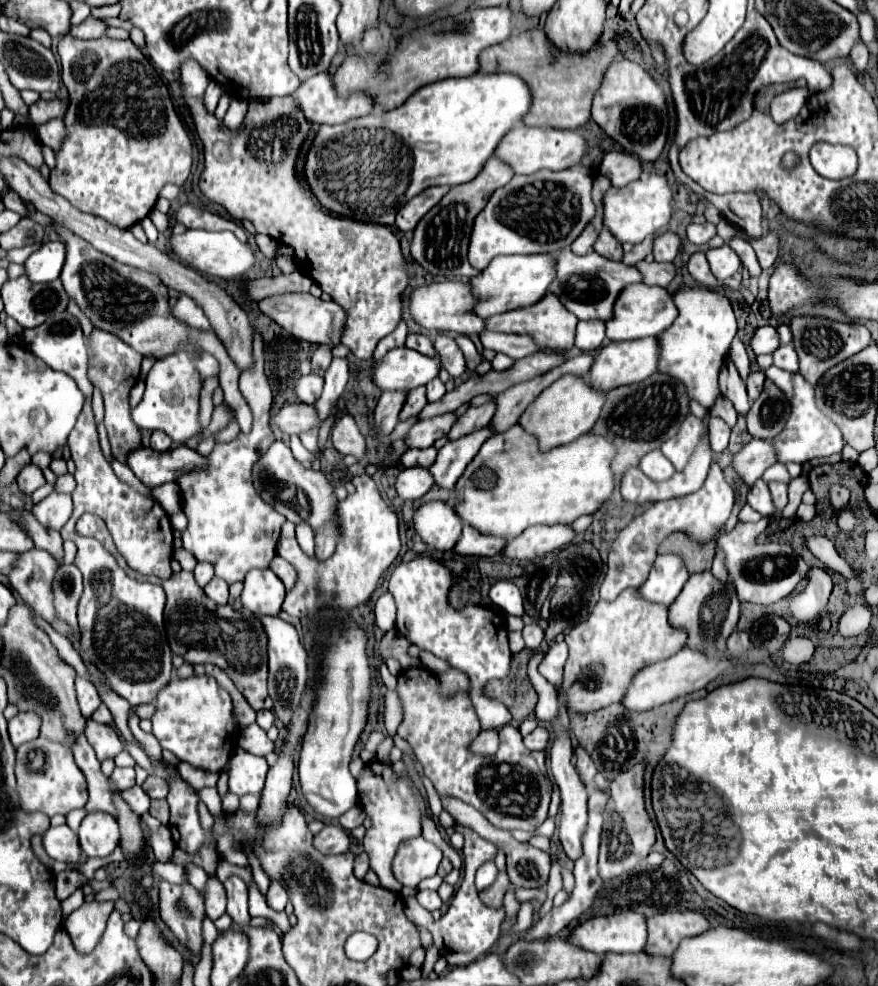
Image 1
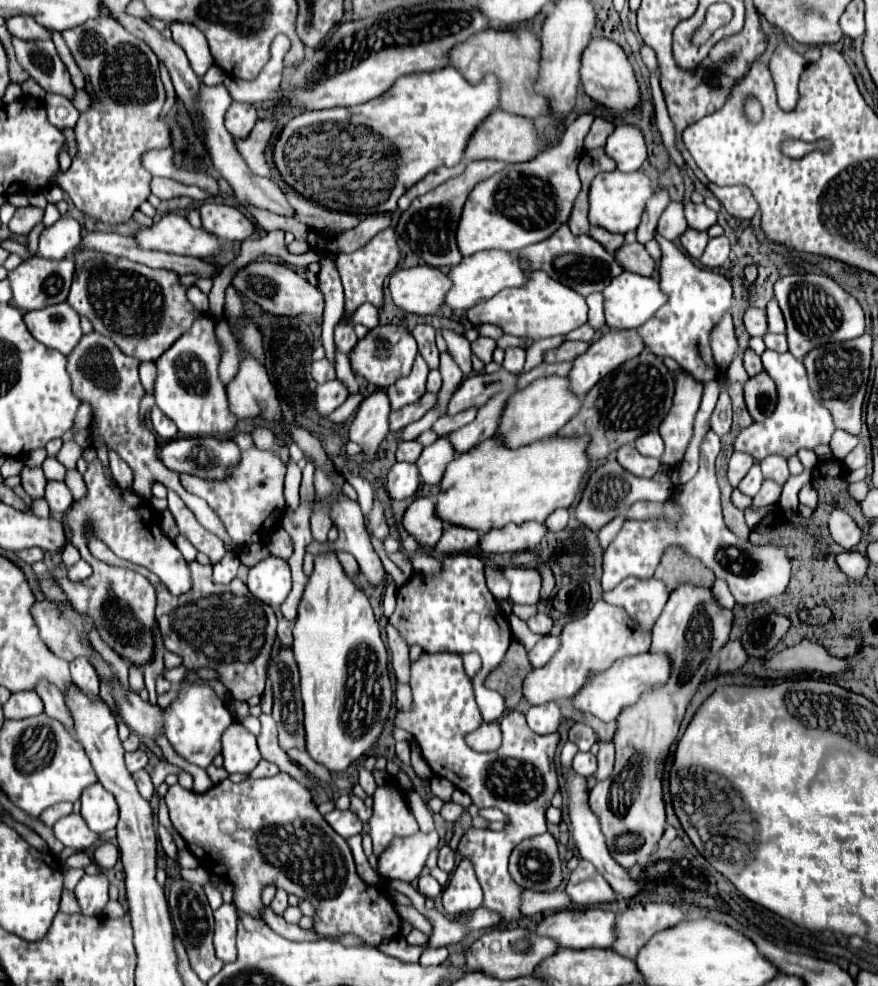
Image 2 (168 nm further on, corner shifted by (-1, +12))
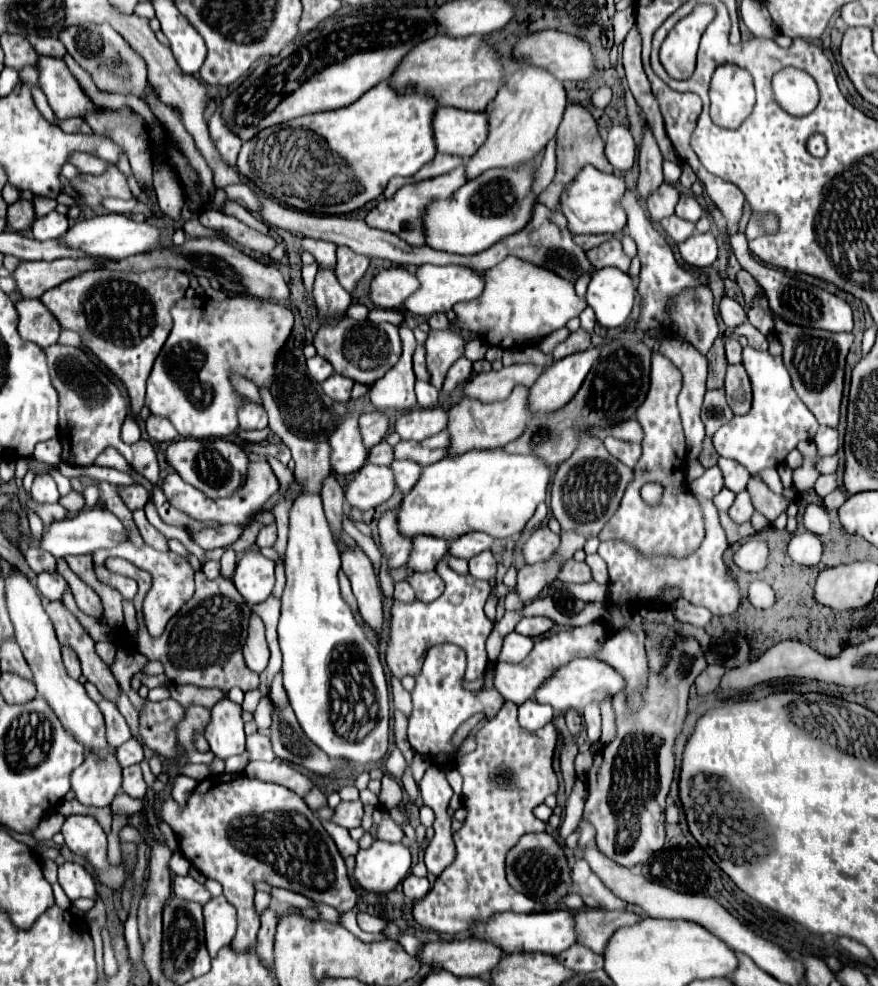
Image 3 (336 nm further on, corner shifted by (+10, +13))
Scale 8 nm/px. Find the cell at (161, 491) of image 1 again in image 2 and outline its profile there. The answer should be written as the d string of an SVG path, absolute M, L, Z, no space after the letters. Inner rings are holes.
M90 332L82 336L76 350L72 350L72 354L68 356L68 374L72 378L72 390L80 400L86 400L92 404L92 412L98 424L98 428L92 430L92 438L96 436L104 438L106 446L116 450L120 458L132 468L134 478L136 478L136 494L142 494L142 498L150 498L152 482L162 482L168 490L176 492L182 498L182 502L194 512L196 520L206 530L210 530L222 540L228 540L216 512L202 498L186 492L176 472L160 464L156 436L152 430L148 430L146 424L140 422L140 414L138 414L138 404L140 404L140 398L144 396L144 388L138 378L138 366L140 366L140 360L124 354L108 336L100 332Z

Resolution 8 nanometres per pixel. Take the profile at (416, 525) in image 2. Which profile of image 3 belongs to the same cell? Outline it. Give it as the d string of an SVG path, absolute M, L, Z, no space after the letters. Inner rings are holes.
M387 511L379 519L379 547L387 559L389 571L399 569L405 565L409 551L411 551L411 539L401 537L397 531L397 511Z

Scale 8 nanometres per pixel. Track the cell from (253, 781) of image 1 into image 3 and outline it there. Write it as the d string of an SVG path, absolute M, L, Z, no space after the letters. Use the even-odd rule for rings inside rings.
M229 697L217 701L211 707L211 719L205 727L205 739L211 751L219 759L227 759L231 755L239 755L245 749L245 733L241 719L241 705L233 703Z

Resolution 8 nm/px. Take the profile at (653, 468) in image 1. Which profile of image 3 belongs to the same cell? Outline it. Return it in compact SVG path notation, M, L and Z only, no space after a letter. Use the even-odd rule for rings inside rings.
M633 419L633 421L623 421L621 425L615 425L611 429L611 435L623 441L631 441L631 443L641 443L643 441L643 431L641 425Z

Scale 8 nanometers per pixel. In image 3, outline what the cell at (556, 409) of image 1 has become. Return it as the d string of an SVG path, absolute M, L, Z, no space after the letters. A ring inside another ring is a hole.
M515 387L513 393L503 401L481 403L461 399L457 405L453 405L449 409L449 425L445 427L449 437L453 437L453 451L449 449L449 457L459 457L461 453L467 453L471 449L499 449L515 441L525 431L525 425L533 415L527 407L527 397L527 387Z

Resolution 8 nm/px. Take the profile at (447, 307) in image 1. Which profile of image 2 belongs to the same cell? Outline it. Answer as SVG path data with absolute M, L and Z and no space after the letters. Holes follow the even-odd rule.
M432 266L402 268L390 276L390 294L394 304L418 316L438 314L450 288L450 278L440 268Z

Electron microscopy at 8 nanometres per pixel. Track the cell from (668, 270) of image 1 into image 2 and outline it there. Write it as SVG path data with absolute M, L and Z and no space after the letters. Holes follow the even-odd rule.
M638 242L624 244L620 250L616 250L614 256L622 264L624 270L636 272L640 276L652 276L652 272L656 270L656 262L646 252L646 248L642 244L638 244Z

